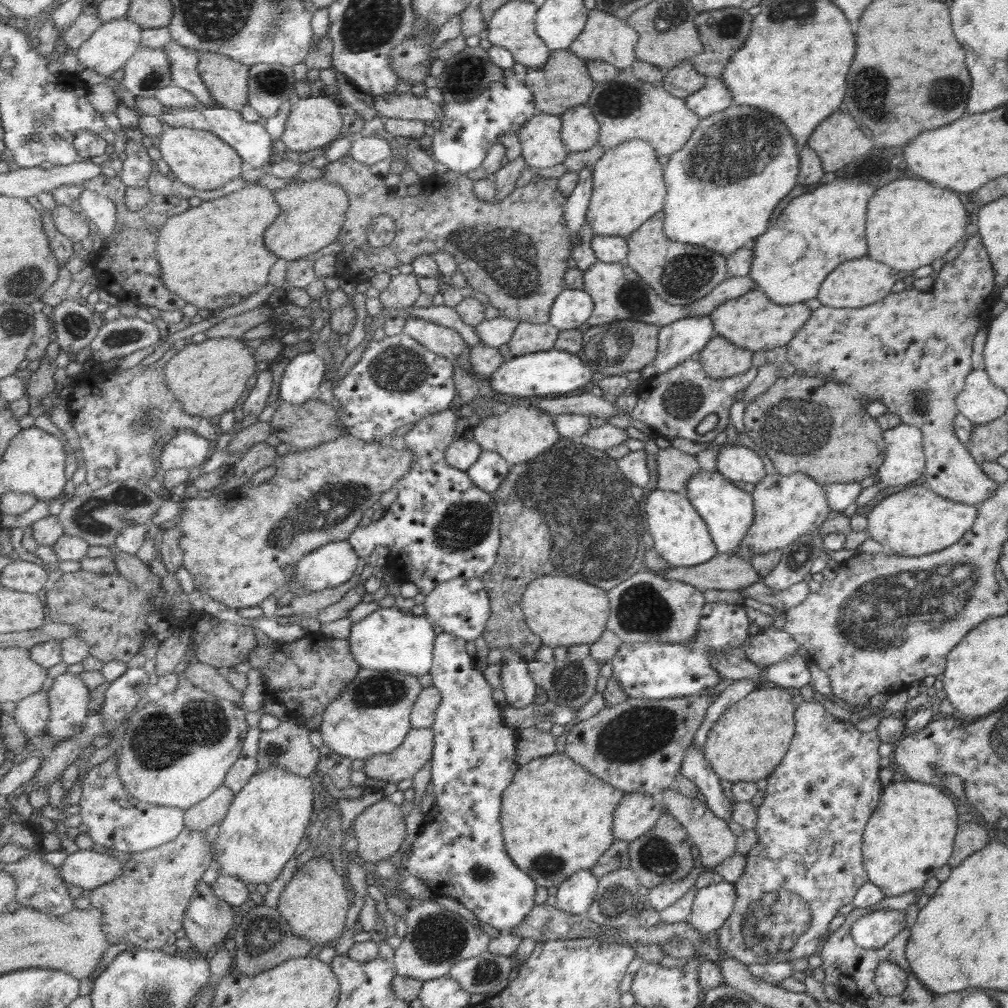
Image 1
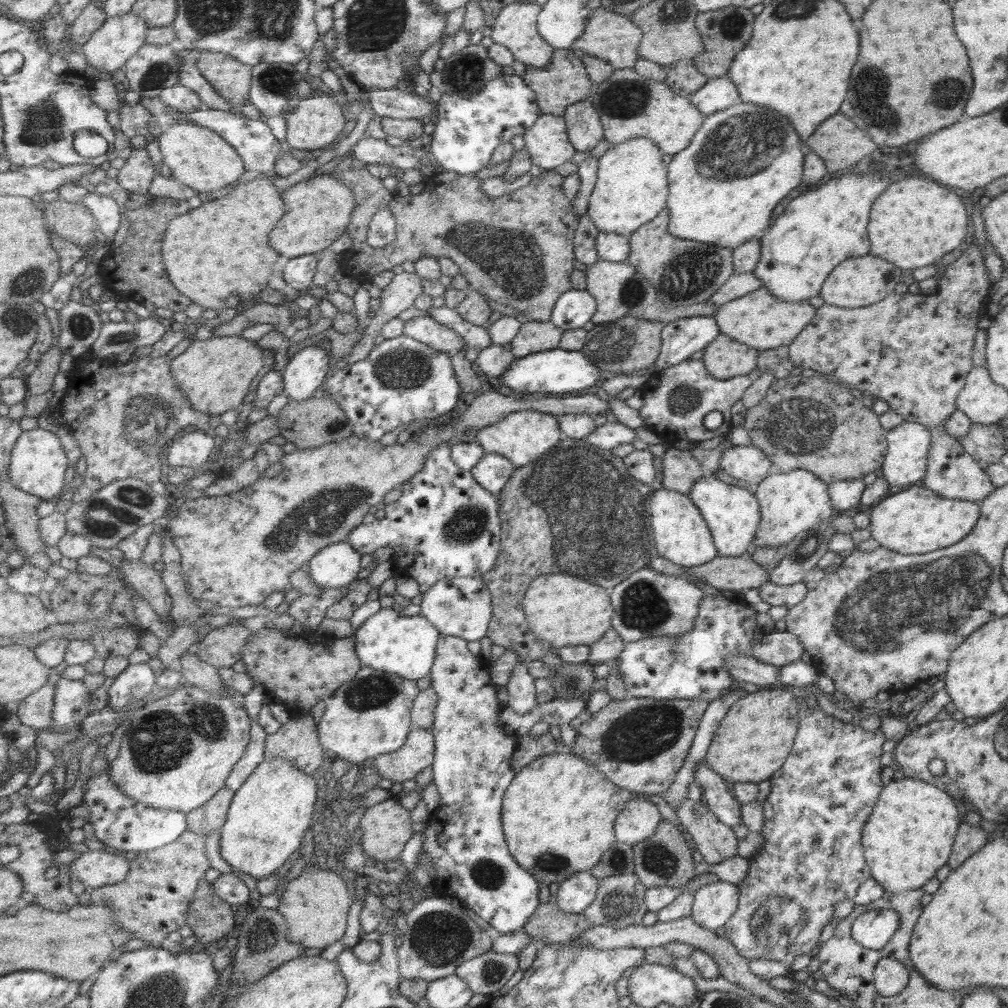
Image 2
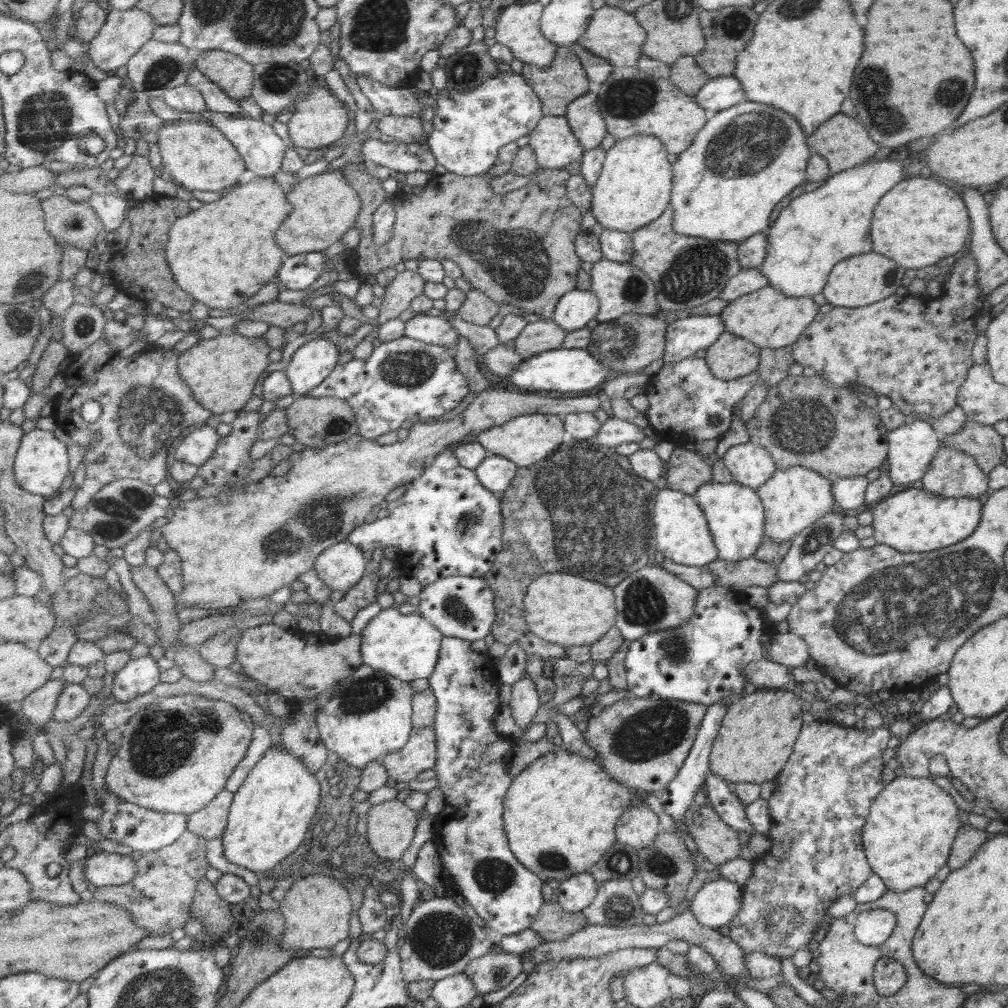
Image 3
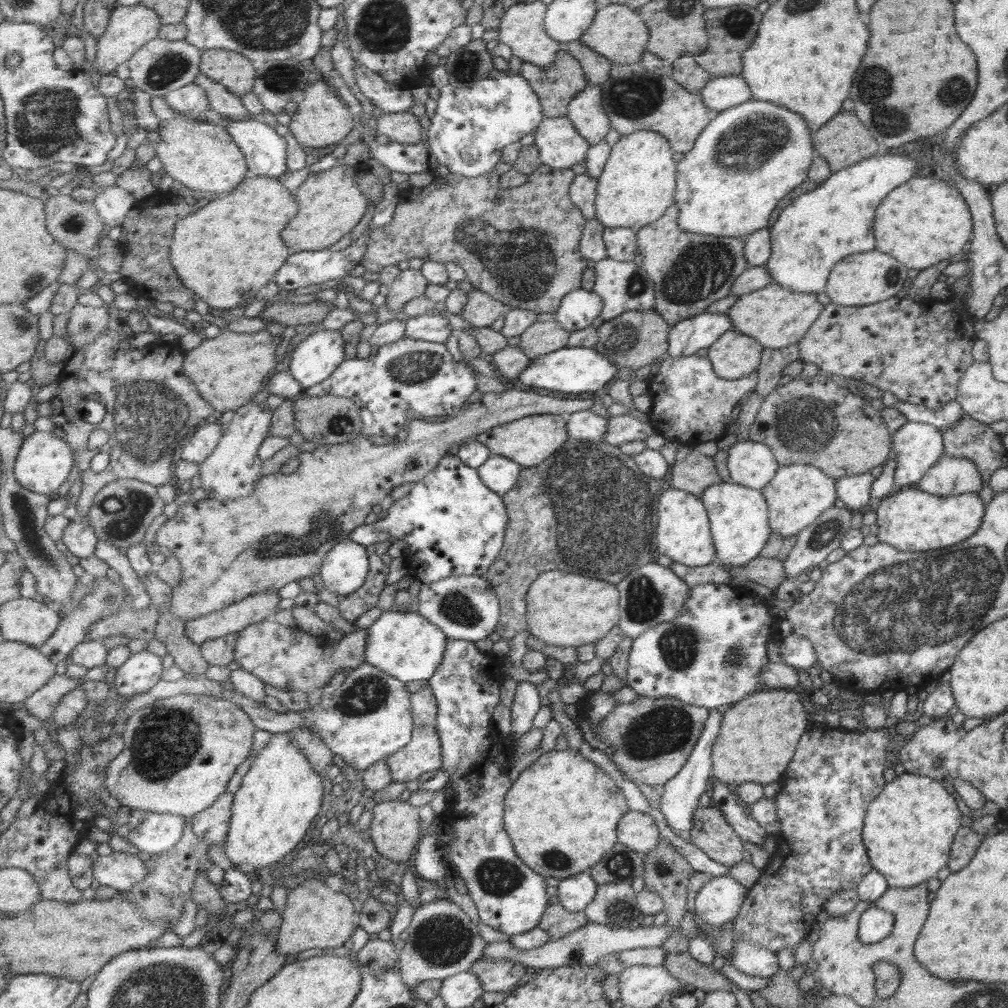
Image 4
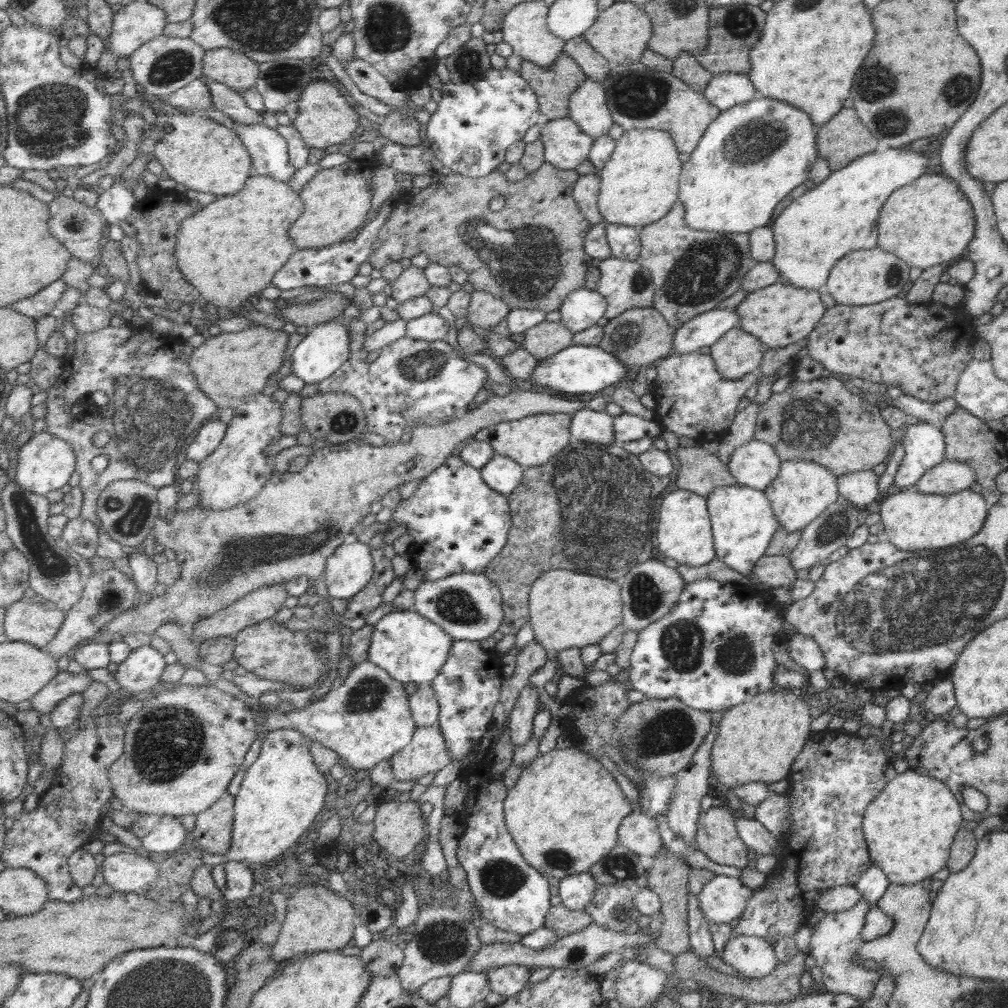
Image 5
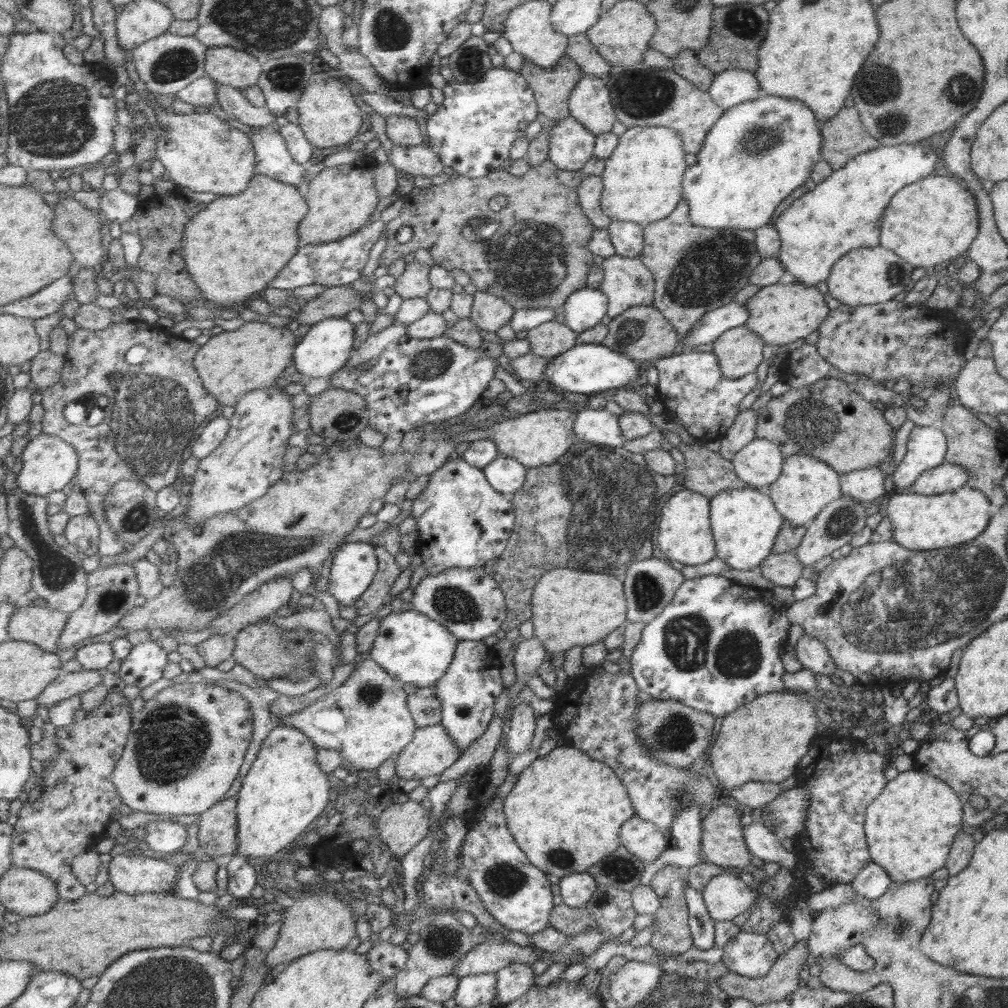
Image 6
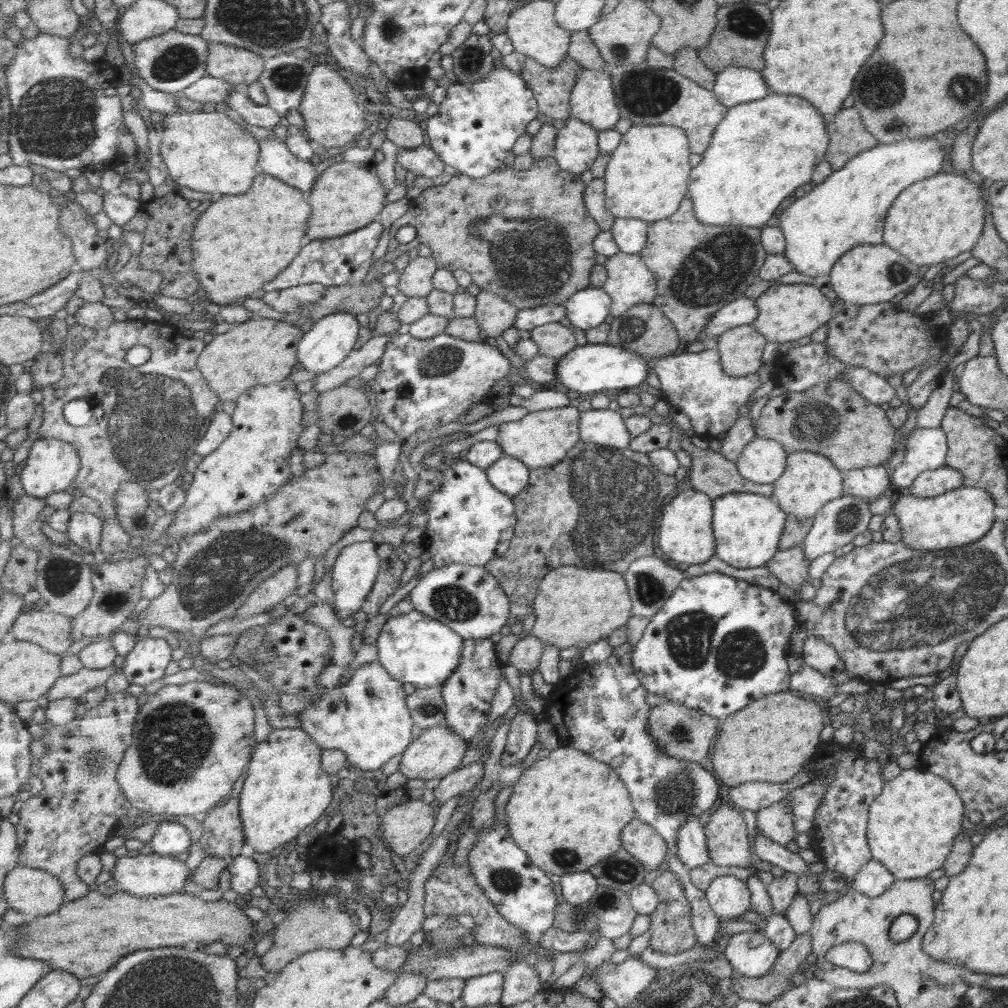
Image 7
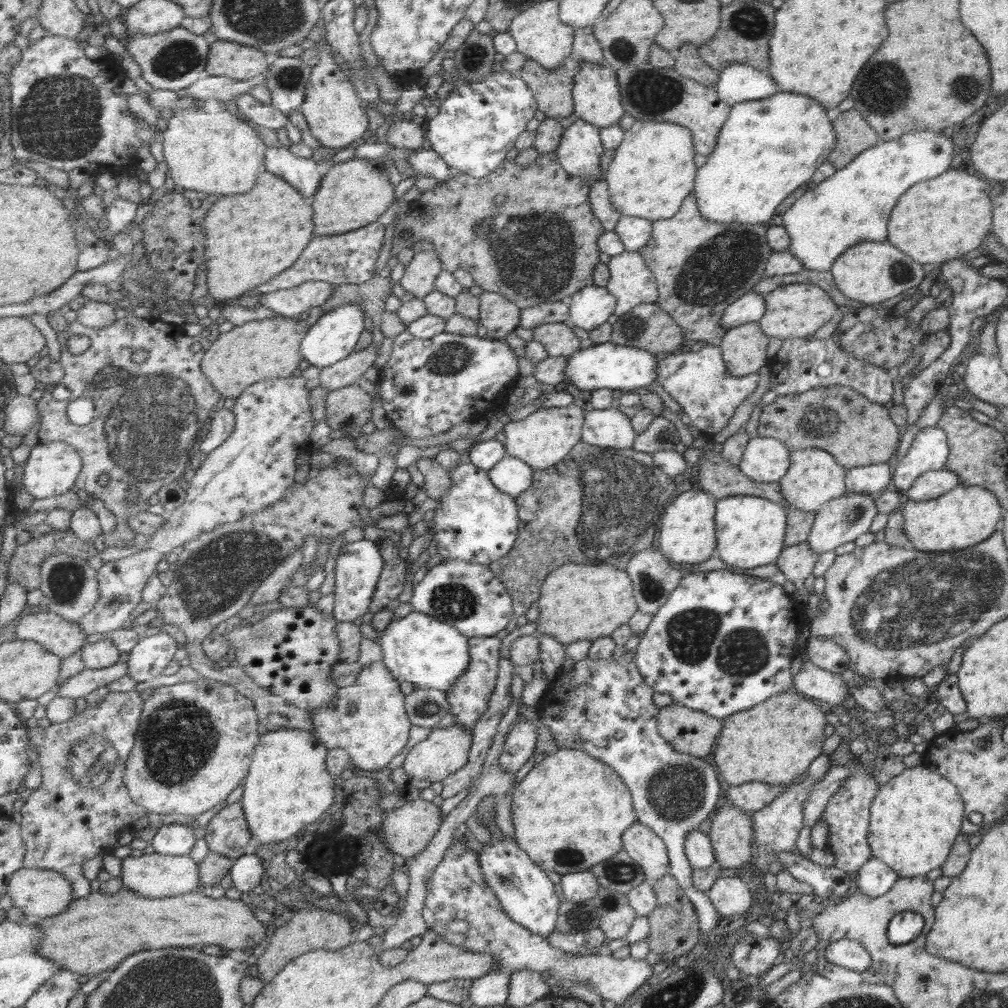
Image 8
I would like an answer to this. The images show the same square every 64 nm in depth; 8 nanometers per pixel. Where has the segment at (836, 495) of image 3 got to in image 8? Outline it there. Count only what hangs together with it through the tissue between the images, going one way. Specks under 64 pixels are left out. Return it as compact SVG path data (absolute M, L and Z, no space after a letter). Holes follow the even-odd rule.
M879 463L846 469L844 487L846 494L878 496L891 485L891 463Z

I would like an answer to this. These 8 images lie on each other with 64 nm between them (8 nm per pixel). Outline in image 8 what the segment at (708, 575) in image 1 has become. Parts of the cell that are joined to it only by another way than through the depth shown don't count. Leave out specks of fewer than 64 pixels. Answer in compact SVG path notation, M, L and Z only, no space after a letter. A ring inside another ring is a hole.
M807 541L783 547L779 556L773 560L777 568L785 574L785 580L793 582L795 590L790 597L806 606L808 591L803 585L803 580L813 572L813 564L817 562L819 553L809 549Z

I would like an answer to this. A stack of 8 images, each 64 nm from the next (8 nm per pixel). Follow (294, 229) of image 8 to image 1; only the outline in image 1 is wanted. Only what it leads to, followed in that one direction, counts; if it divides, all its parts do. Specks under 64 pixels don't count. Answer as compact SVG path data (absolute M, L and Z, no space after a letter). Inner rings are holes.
M251 183L173 216L159 232L157 242L163 281L175 295L212 312L249 298L269 284L269 272L279 260L265 246L265 234L282 213L271 188Z

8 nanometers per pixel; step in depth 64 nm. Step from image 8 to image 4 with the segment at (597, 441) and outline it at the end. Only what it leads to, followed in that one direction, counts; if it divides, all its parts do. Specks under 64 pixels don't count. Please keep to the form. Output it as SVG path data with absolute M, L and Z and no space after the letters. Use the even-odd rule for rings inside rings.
M590 409L577 411L567 417L571 437L587 441L603 441L609 430L610 418L598 416Z

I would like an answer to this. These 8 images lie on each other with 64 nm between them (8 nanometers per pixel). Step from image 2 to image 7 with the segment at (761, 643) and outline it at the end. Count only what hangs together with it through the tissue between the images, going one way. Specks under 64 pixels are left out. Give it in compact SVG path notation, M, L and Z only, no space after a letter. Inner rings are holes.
M810 635L803 641L803 655L800 657L804 664L830 677L845 669L842 658L829 644Z

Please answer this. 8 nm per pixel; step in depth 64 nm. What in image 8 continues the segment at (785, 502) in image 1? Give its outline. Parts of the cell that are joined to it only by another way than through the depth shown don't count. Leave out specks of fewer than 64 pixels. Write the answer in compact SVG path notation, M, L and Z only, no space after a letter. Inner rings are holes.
M806 448L789 451L789 466L779 478L779 491L789 503L788 508L817 512L819 507L832 498L846 494L844 476L846 468L839 465L825 450Z

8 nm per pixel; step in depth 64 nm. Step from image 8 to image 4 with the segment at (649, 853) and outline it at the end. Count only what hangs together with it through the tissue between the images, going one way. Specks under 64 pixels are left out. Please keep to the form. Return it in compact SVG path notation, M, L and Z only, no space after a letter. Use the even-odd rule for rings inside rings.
M630 810L618 826L618 842L635 852L647 854L659 846L659 828L655 820L646 812Z

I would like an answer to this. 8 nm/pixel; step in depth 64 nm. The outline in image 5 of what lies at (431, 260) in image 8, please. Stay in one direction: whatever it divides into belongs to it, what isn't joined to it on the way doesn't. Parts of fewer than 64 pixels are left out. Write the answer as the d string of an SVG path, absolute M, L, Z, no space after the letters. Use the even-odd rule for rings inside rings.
M409 265L391 286L392 297L398 305L415 297L426 296L432 288L430 280L426 278L425 267L413 265Z

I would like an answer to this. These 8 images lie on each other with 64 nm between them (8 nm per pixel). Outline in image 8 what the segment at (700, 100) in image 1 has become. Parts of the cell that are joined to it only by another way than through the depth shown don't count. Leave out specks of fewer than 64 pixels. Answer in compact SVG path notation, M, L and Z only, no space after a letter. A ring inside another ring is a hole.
M731 63L722 69L714 87L727 105L755 101L777 93L777 83L767 72L745 63Z

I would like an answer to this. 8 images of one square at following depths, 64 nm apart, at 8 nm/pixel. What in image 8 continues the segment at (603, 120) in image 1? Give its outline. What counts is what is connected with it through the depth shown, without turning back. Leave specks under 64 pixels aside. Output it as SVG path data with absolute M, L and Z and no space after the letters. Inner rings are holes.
M640 66L616 69L623 93L625 112L644 121L679 123L691 129L696 153L707 157L714 152L719 130L730 114L730 105L719 98L714 86L706 87L683 76L675 68Z

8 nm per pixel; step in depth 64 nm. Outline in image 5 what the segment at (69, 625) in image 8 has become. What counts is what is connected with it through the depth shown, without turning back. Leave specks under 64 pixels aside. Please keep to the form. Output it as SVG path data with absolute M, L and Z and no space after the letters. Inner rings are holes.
M19 600L7 606L5 616L8 641L31 643L43 650L50 646L66 622L66 611L31 601Z

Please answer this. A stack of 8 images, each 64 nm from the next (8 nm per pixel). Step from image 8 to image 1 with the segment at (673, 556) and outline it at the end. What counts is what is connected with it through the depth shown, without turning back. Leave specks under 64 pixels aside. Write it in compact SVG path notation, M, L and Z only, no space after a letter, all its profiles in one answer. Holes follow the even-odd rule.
M652 487L647 498L647 521L651 525L651 534L655 538L656 551L663 555L673 566L702 565L713 557L714 542L711 542L706 523L691 505L690 498L685 493L676 493L672 490L661 490Z

